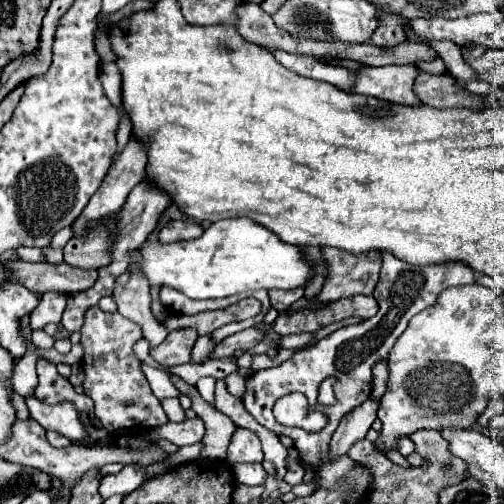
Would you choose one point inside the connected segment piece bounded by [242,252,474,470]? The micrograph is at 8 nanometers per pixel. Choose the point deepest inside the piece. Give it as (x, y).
(348, 355)

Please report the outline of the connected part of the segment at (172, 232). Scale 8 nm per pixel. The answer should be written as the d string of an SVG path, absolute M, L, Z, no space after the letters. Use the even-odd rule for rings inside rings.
M172 220L160 230L160 242L170 244L178 240L194 240L202 236L202 226L196 224L194 220Z

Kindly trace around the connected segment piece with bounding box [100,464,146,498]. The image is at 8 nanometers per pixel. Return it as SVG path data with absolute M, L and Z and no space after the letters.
M128 464L128 466L124 466L124 470L120 474L116 474L116 476L110 474L104 478L104 484L100 484L100 494L110 498L112 494L134 492L142 484L144 472L146 472L146 468L136 468L136 464Z

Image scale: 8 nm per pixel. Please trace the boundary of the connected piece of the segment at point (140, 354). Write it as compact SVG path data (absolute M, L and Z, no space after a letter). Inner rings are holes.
M144 338L140 339L134 345L134 352L140 361L145 362L146 364L152 367L161 368L161 366L150 356L149 349L150 349L150 344Z

